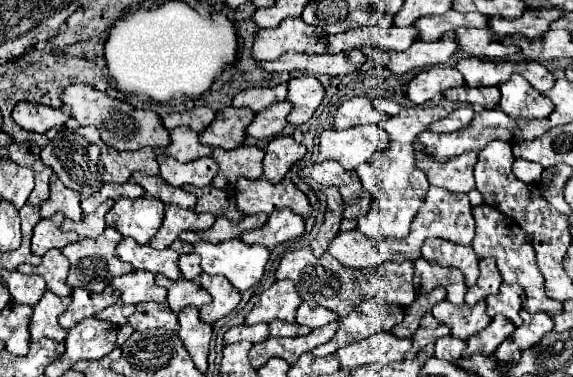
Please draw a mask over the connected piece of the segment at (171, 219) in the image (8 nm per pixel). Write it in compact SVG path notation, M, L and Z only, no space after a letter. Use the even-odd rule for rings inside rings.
M178 205L166 207L166 217L158 233L150 239L150 247L166 249L172 241L178 239L182 231L204 231L214 223L214 215L210 213L194 213L192 209L182 209Z

